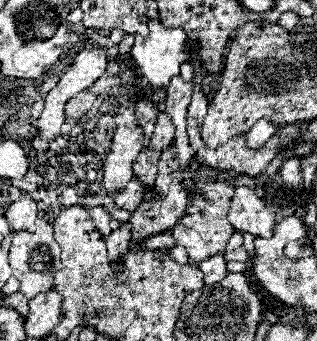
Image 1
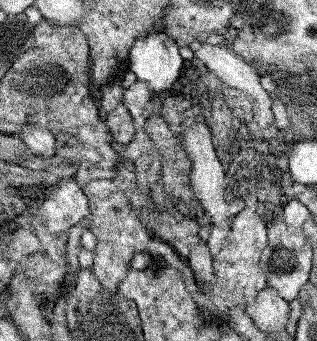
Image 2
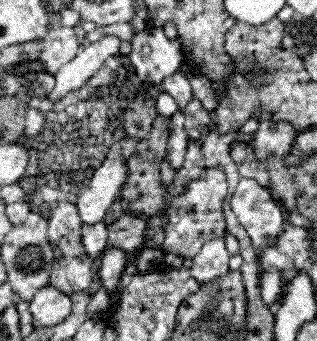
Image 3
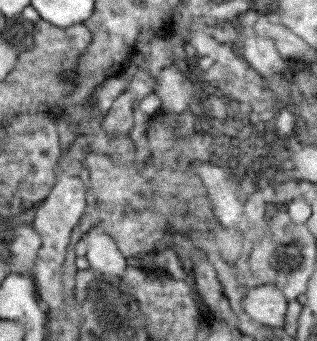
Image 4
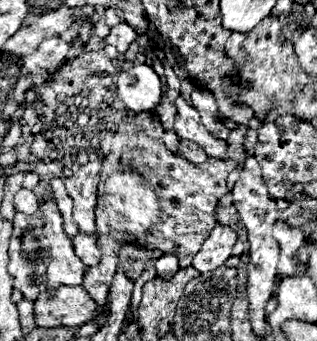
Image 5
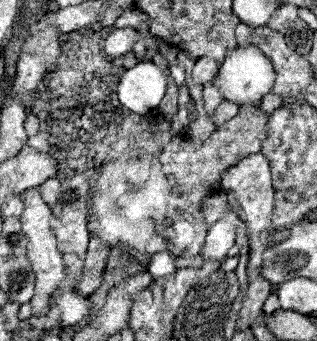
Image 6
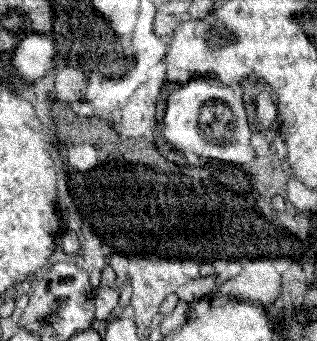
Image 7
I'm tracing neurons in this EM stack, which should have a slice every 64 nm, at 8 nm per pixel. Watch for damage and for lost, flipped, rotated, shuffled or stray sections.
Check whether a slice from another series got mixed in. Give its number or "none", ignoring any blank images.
7

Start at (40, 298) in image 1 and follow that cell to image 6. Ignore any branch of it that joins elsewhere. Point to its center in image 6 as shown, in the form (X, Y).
(73, 305)

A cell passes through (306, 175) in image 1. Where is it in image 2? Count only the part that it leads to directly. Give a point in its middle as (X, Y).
(17, 176)

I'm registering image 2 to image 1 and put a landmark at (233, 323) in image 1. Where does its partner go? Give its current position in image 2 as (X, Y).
(90, 330)

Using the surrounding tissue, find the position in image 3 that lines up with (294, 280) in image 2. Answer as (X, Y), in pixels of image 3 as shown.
(22, 281)

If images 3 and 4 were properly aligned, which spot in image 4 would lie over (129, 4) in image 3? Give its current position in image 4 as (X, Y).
(187, 4)

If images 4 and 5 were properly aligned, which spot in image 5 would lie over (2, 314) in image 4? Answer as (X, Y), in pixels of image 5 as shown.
(311, 317)

